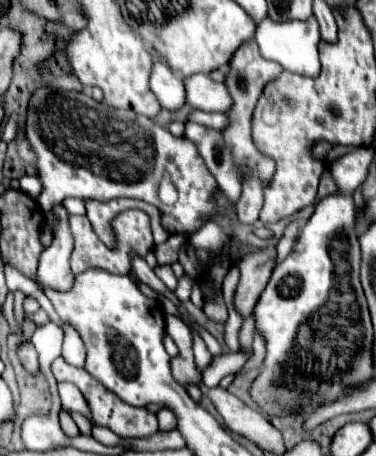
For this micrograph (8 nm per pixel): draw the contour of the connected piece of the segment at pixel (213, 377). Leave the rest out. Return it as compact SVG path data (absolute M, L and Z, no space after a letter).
M223 353L223 357L213 357L209 367L203 371L205 386L208 388L217 387L225 375L237 373L247 359L249 357L245 357L243 353Z

